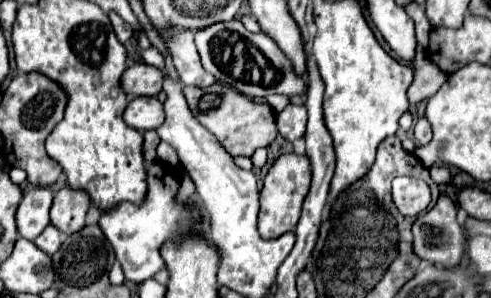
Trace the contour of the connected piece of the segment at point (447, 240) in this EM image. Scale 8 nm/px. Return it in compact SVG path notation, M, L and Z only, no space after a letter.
M440 196L438 204L432 210L420 214L412 226L412 232L414 232L416 256L420 256L422 260L428 260L436 266L446 266L446 268L460 266L466 236L464 236L464 228L456 220L456 204L448 196Z

